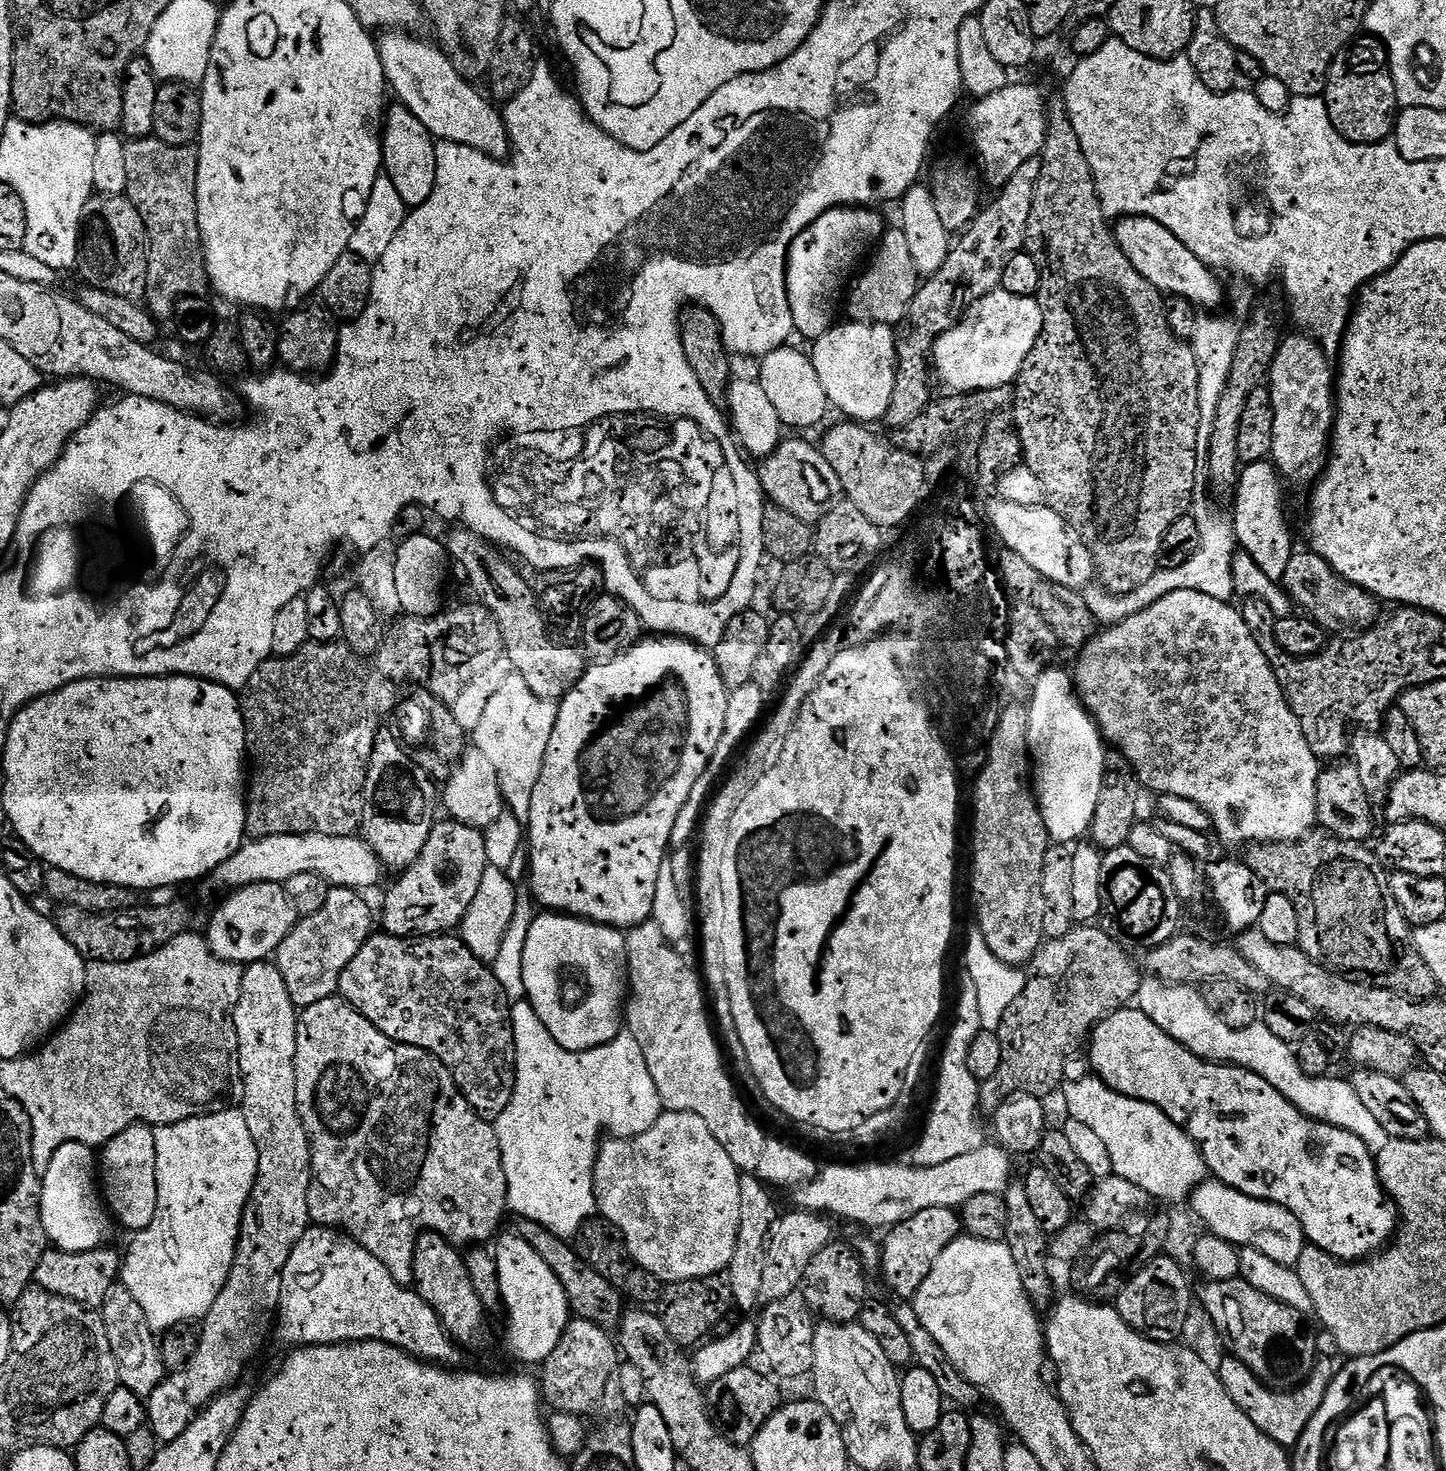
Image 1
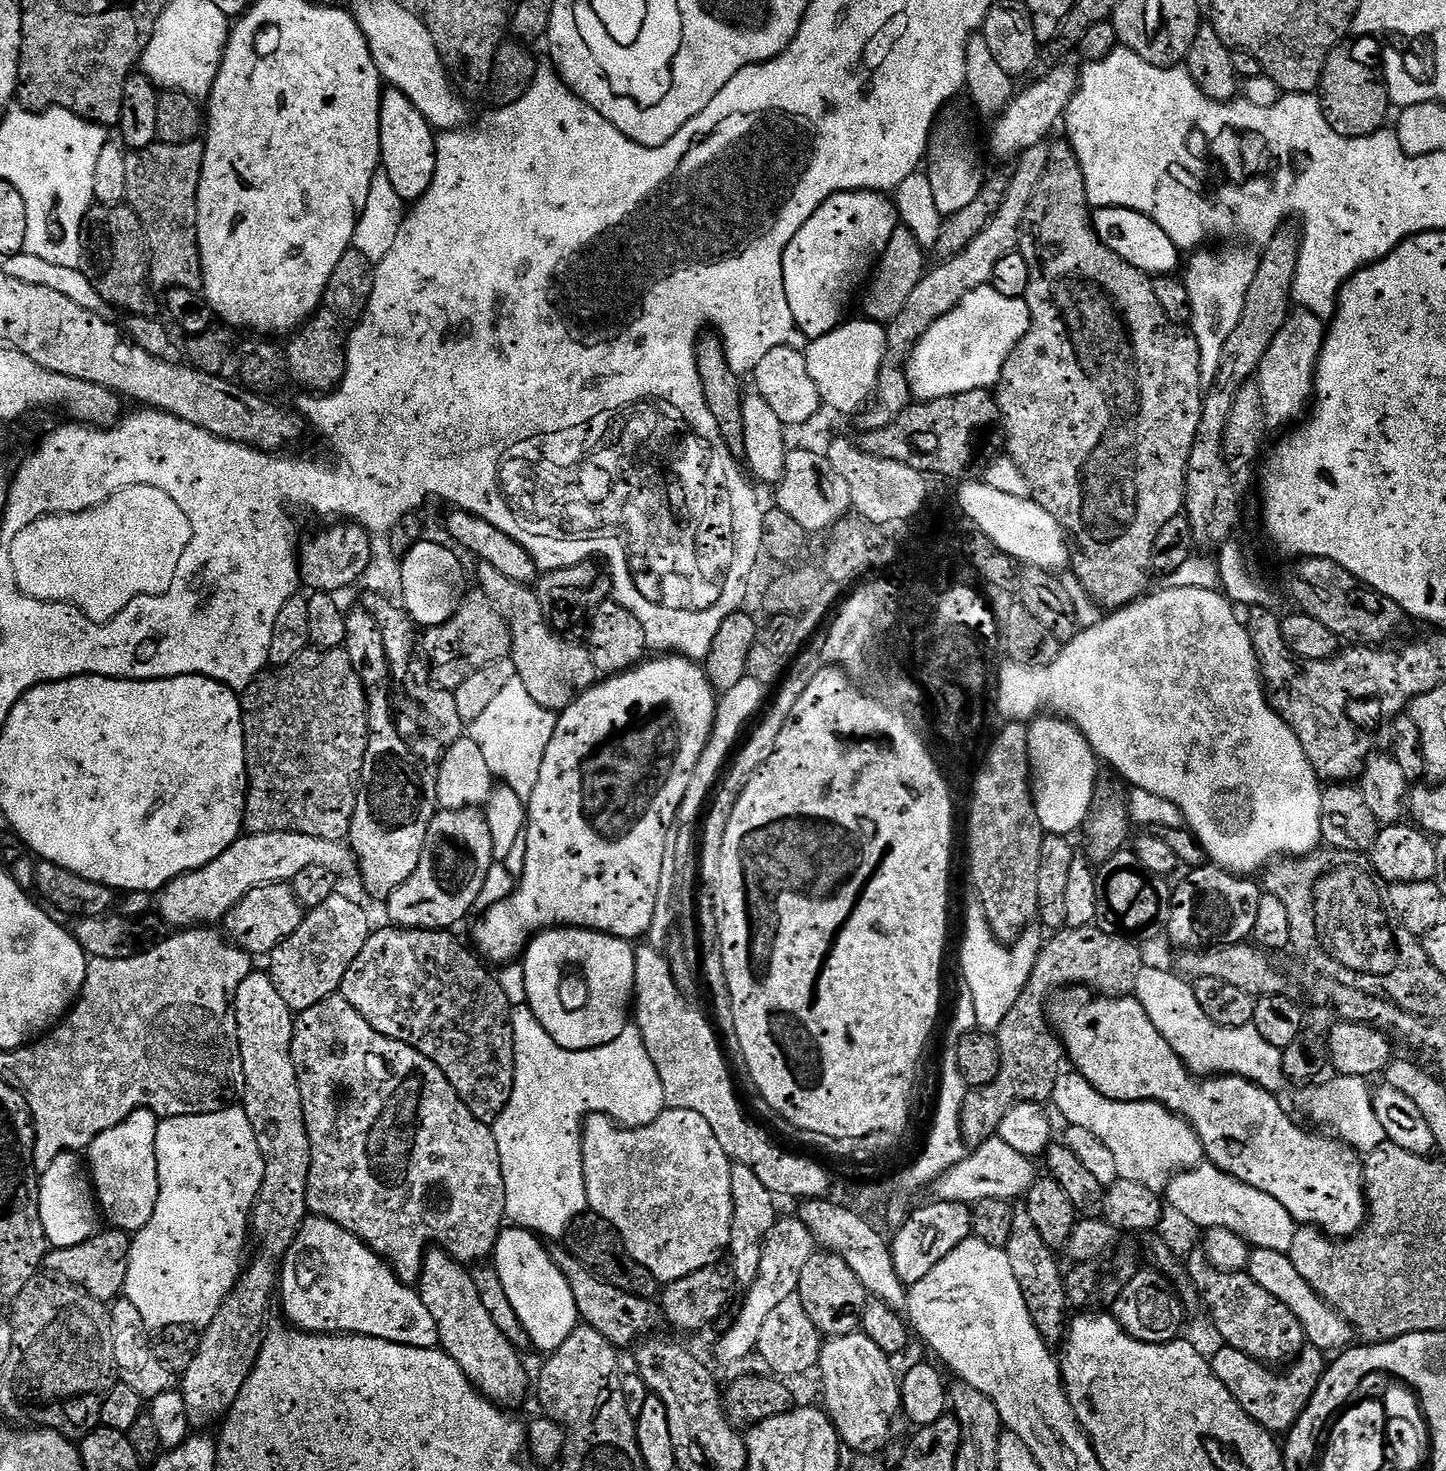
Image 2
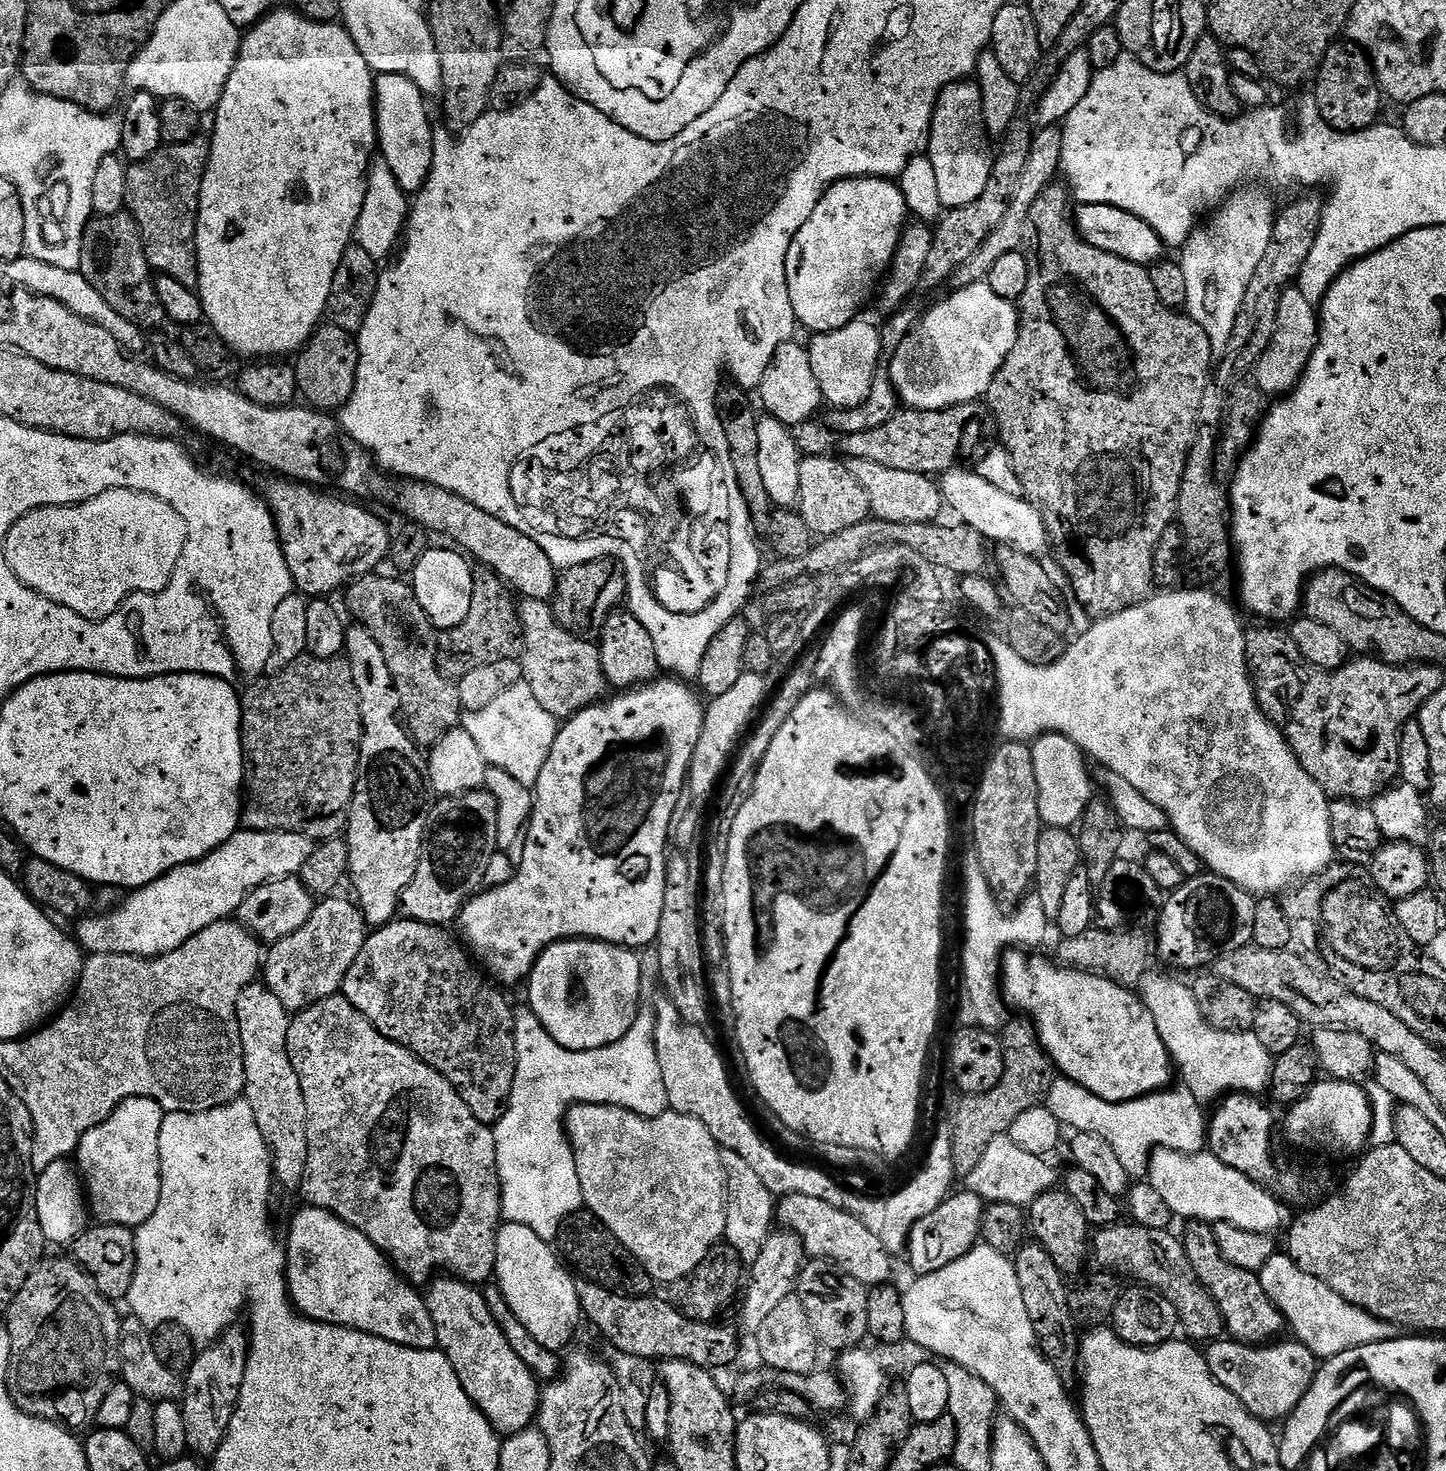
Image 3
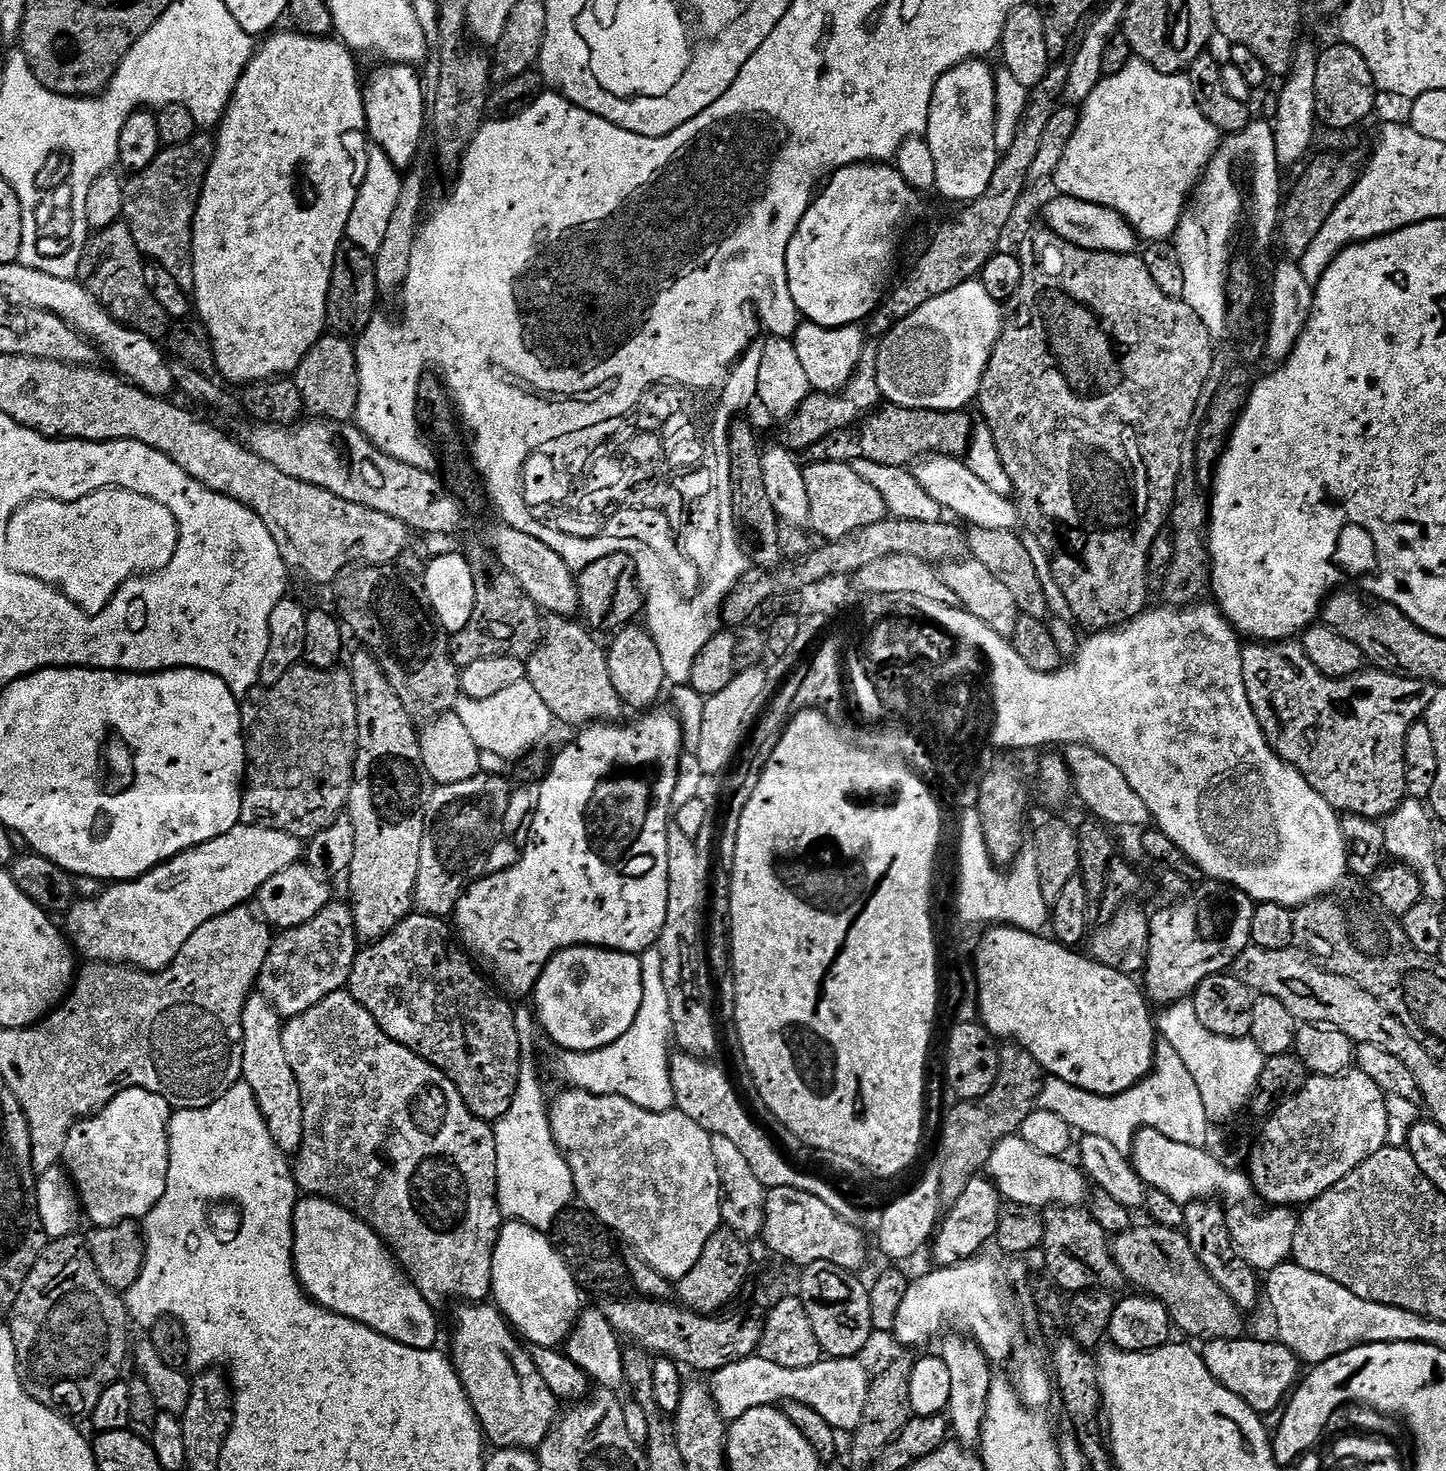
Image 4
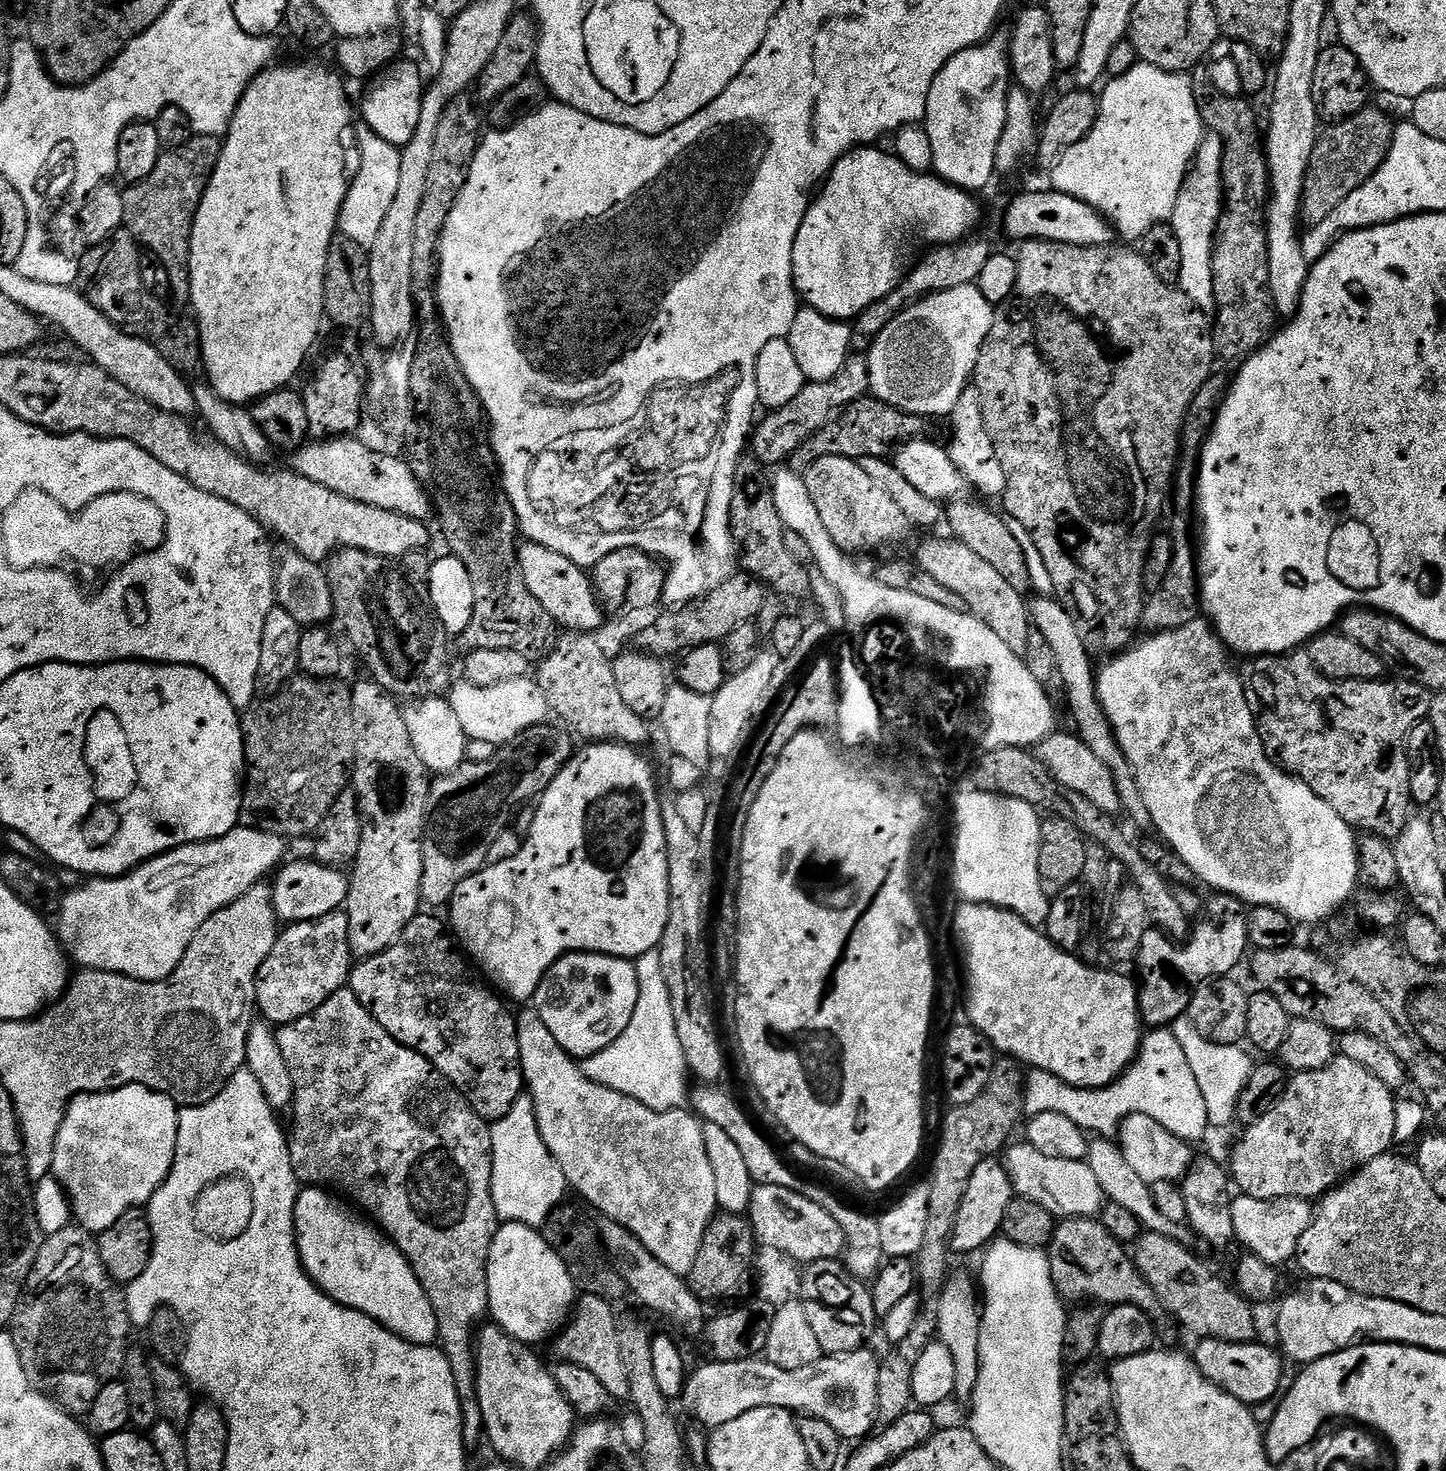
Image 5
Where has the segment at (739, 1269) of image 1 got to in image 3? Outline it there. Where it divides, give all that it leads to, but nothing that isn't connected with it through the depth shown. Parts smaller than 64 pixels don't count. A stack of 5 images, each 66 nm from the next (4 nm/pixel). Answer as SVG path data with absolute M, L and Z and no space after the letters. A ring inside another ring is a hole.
M724 1148L720 1154L720 1161L724 1171L724 1191L728 1198L724 1240L731 1248L738 1250L741 1264L751 1266L758 1262L758 1254L762 1254L766 1238L774 1231L778 1200L774 1193L766 1190L762 1178L754 1174L754 1169L746 1163L746 1158L742 1158L742 1154L734 1154L734 1150Z

